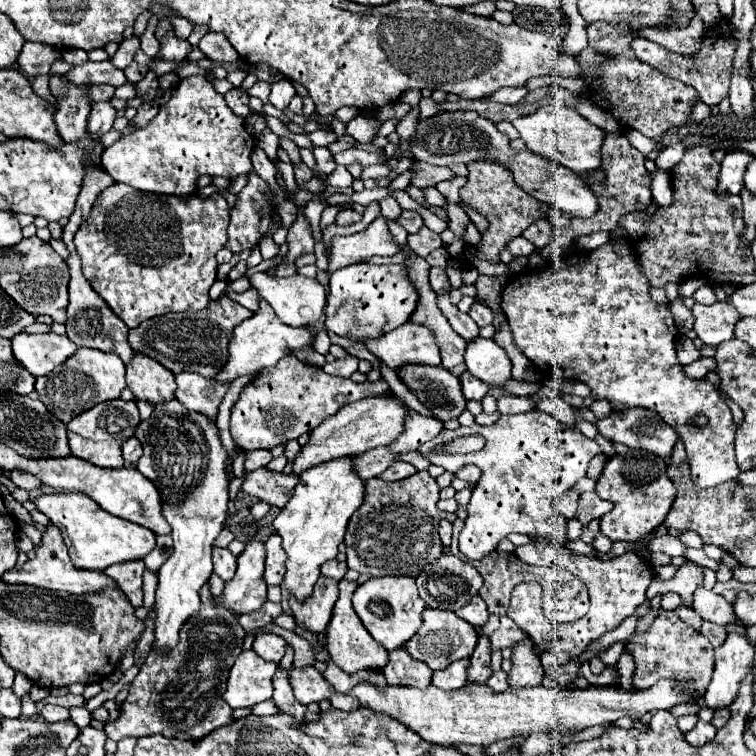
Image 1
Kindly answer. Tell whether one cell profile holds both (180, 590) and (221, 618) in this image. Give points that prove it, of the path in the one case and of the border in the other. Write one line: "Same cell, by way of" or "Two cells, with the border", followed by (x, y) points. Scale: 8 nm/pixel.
Two cells, with the border (169, 649), (178, 643), (179, 633), (184, 627), (186, 620), (189, 620), (190, 616), (197, 615), (201, 604), (199, 593), (208, 583)

